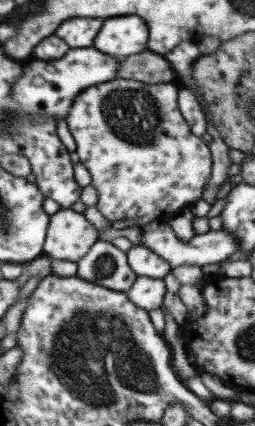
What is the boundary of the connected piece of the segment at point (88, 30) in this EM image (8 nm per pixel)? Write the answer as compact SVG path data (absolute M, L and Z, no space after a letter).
M71 18L57 28L57 36L67 42L69 48L89 48L97 36L103 20L99 18Z

